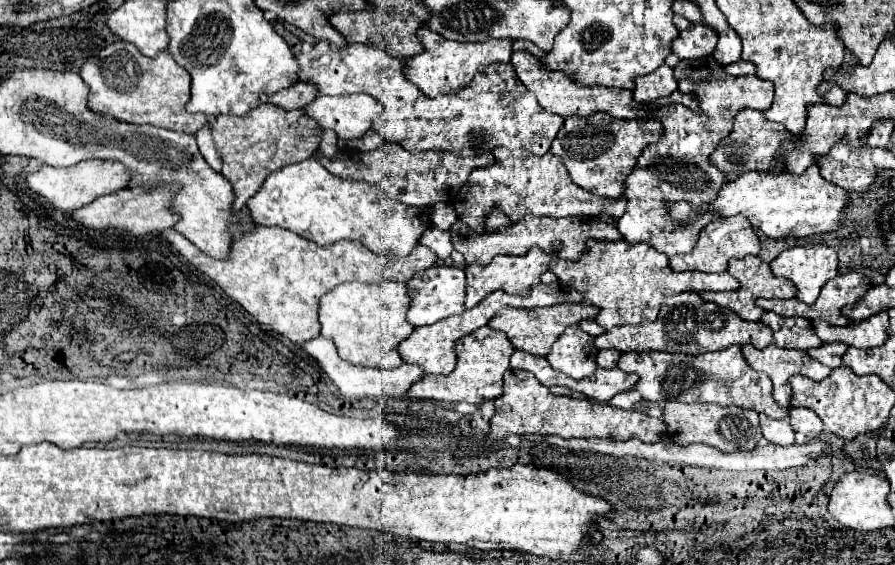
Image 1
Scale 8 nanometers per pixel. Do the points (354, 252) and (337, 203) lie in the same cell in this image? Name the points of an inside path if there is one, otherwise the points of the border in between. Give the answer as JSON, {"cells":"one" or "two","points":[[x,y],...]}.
{"cells":"two","points":[[289,230],[320,246],[335,244],[340,240],[353,240],[367,246],[376,254],[387,254],[389,257],[394,258],[403,258],[409,254]]}

